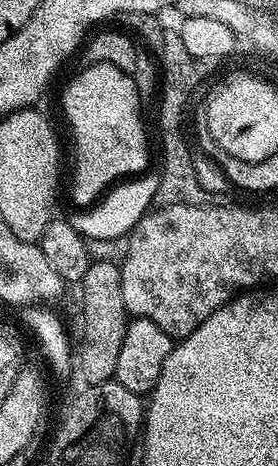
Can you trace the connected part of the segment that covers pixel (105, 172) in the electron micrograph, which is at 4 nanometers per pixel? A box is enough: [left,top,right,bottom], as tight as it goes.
[62,63,147,207]

